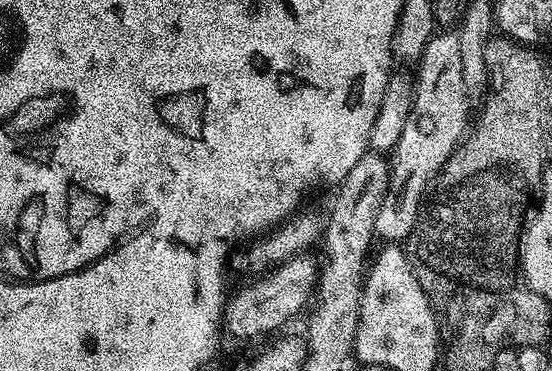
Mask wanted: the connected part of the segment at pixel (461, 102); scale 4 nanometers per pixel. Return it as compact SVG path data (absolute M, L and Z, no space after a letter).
M435 34L434 38L428 41L416 66L418 71L416 70L412 113L407 115L404 133L400 133L398 146L392 152L390 188L387 189L384 201L380 205L380 213L376 213L374 234L379 240L386 239L382 241L405 241L410 235L428 188L437 179L442 166L450 160L454 148L463 142L468 131L468 89L464 85L464 73L460 69L460 45L457 34Z

